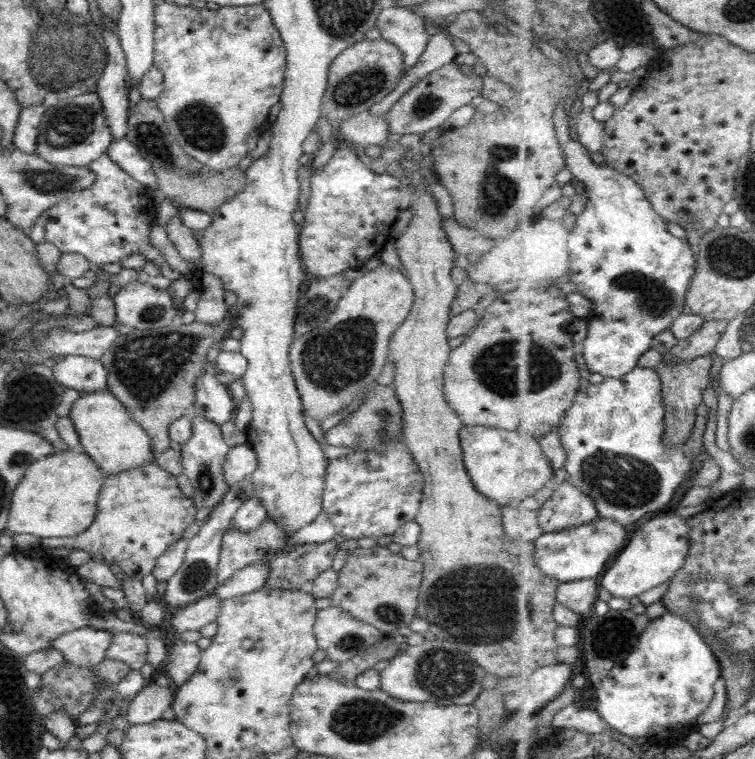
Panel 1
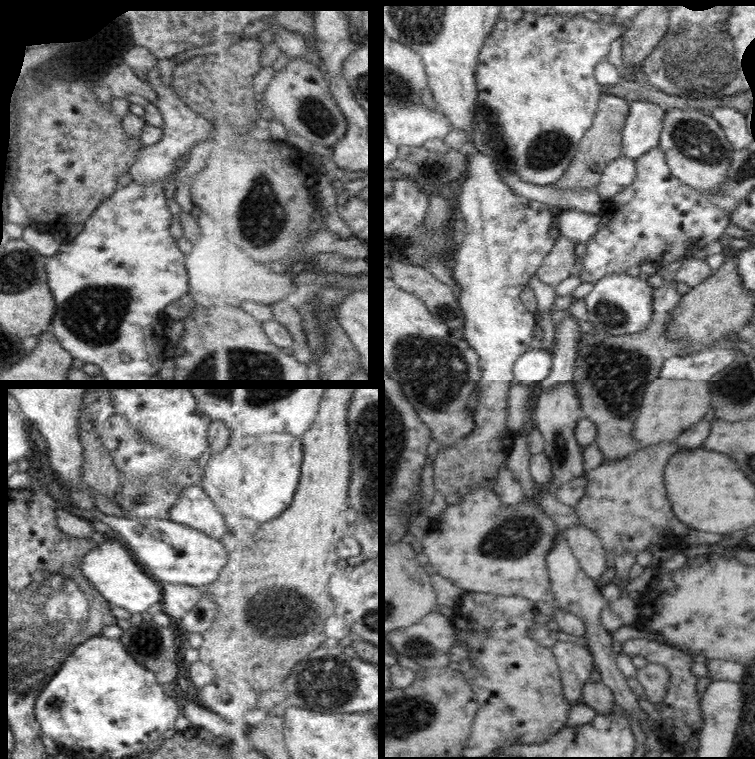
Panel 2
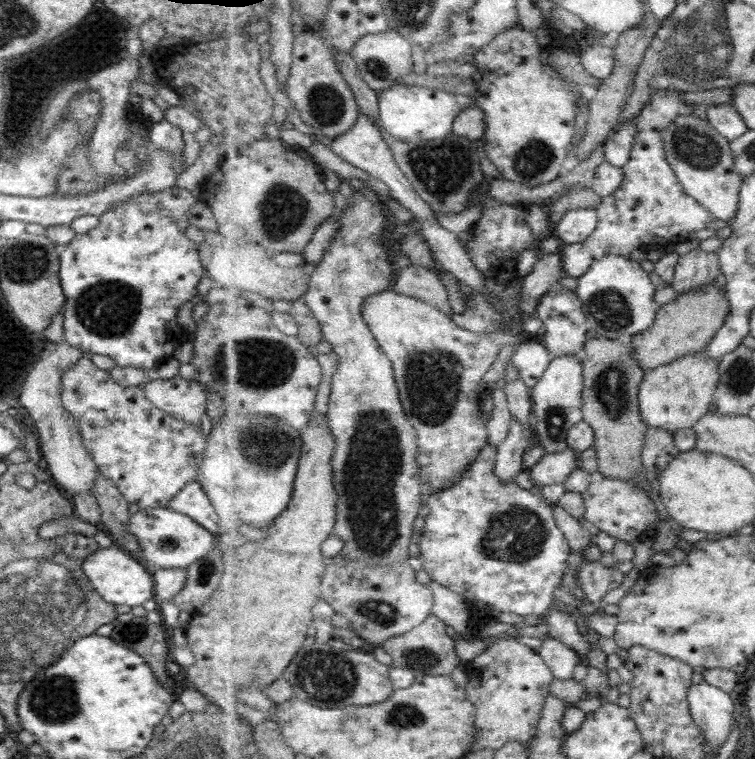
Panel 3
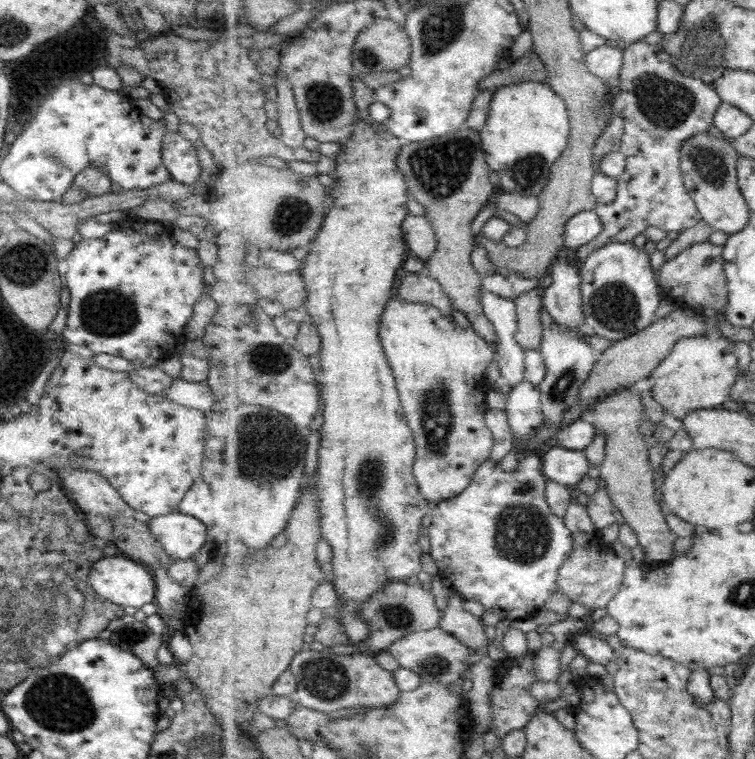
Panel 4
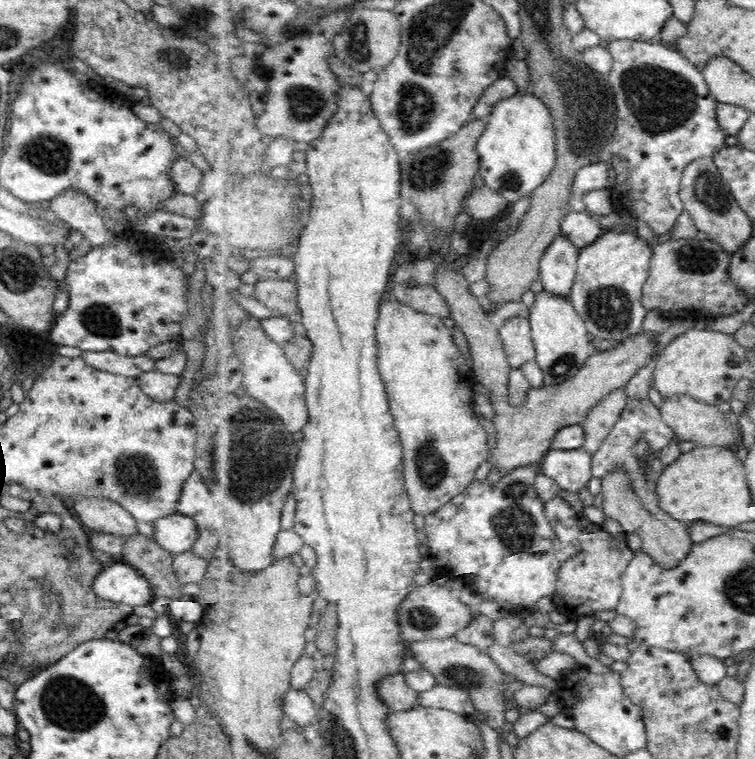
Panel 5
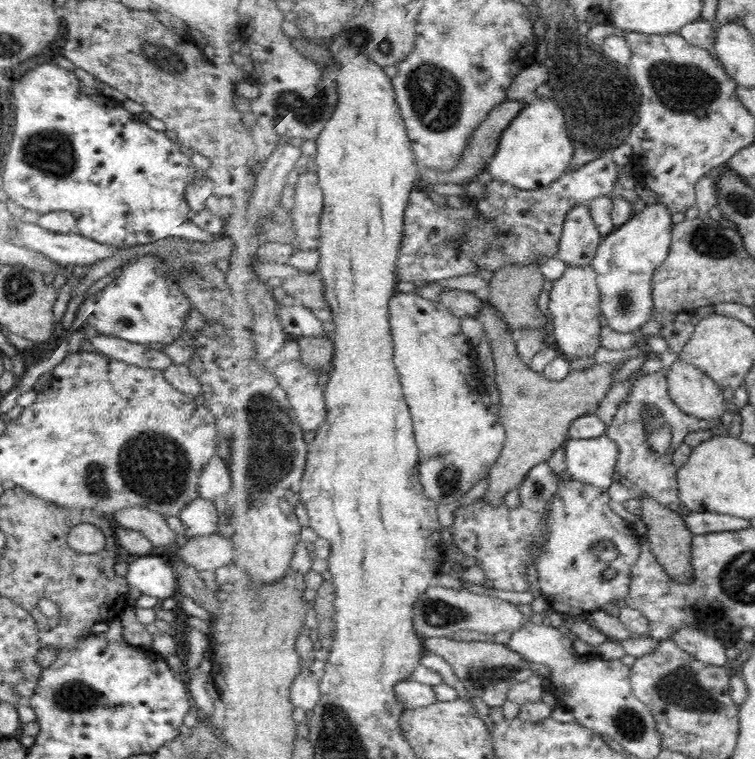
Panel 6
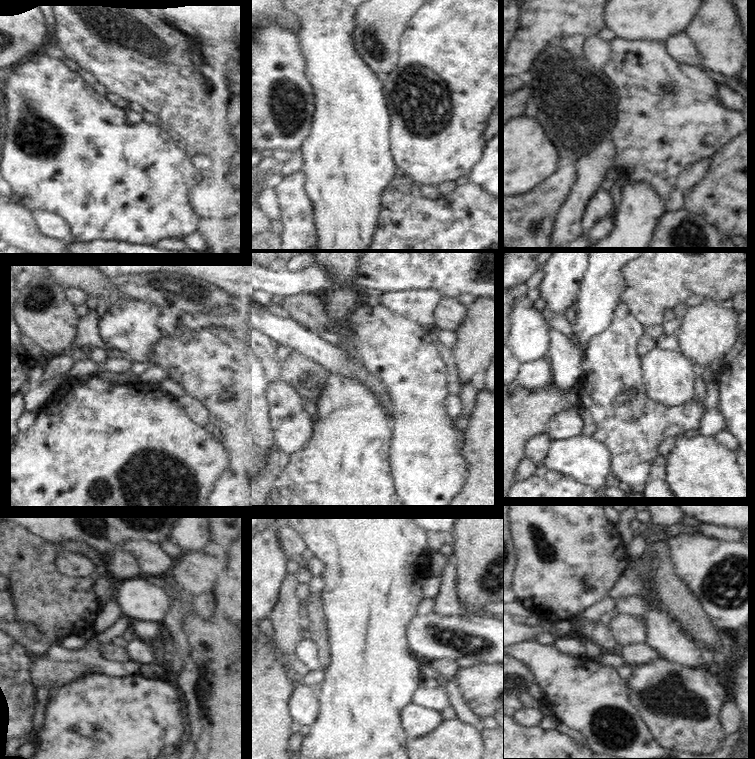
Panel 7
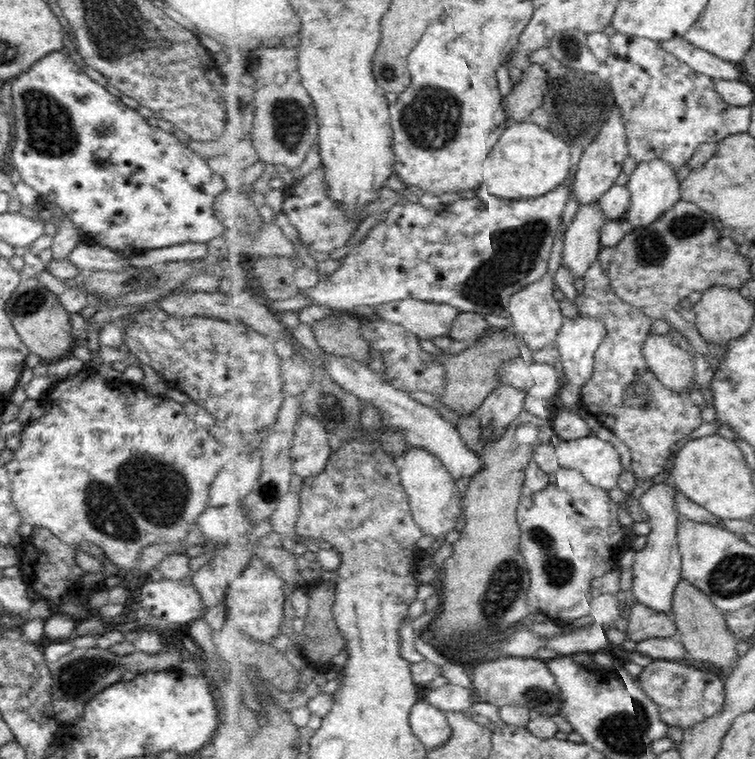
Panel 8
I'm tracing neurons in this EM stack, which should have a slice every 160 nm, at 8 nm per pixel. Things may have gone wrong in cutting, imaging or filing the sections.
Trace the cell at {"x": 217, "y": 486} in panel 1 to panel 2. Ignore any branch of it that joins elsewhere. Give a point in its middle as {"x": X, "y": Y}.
{"x": 557, "y": 411}

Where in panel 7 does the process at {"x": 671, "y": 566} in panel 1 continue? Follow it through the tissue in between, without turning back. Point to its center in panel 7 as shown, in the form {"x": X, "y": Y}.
{"x": 138, "y": 600}

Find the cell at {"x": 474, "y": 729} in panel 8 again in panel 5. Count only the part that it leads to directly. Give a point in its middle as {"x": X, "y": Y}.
{"x": 437, "y": 742}

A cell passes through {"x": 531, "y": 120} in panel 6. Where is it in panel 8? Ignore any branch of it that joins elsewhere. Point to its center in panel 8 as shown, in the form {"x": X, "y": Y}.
{"x": 530, "y": 161}

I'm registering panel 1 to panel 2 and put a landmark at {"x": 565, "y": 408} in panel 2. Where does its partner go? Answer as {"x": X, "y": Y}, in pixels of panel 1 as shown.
{"x": 196, "y": 411}

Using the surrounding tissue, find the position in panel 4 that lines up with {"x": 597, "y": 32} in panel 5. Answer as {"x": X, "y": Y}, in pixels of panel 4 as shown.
{"x": 606, "y": 31}

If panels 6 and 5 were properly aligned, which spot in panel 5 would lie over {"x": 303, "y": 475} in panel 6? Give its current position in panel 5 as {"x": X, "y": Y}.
{"x": 285, "y": 485}

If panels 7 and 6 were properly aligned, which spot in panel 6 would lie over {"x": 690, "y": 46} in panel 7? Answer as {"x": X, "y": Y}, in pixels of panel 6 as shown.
{"x": 707, "y": 44}

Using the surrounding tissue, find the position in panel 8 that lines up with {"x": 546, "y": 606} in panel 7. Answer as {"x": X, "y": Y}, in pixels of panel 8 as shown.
{"x": 555, "y": 617}

